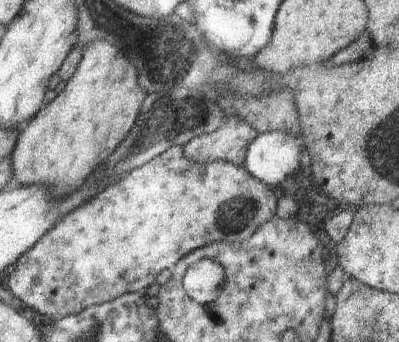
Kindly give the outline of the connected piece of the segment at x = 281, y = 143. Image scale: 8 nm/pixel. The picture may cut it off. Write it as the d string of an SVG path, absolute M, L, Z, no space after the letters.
M267 131L250 143L242 164L251 176L279 191L279 184L300 168L302 149L298 134Z

